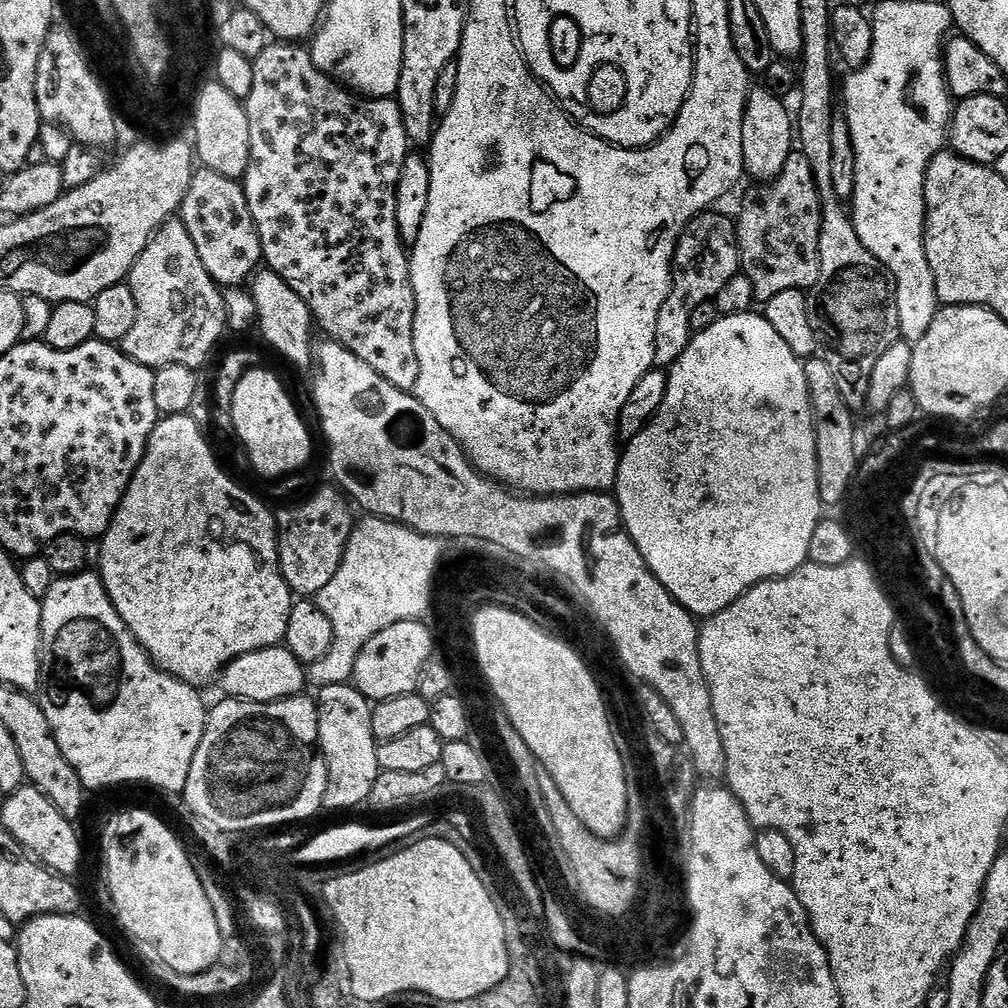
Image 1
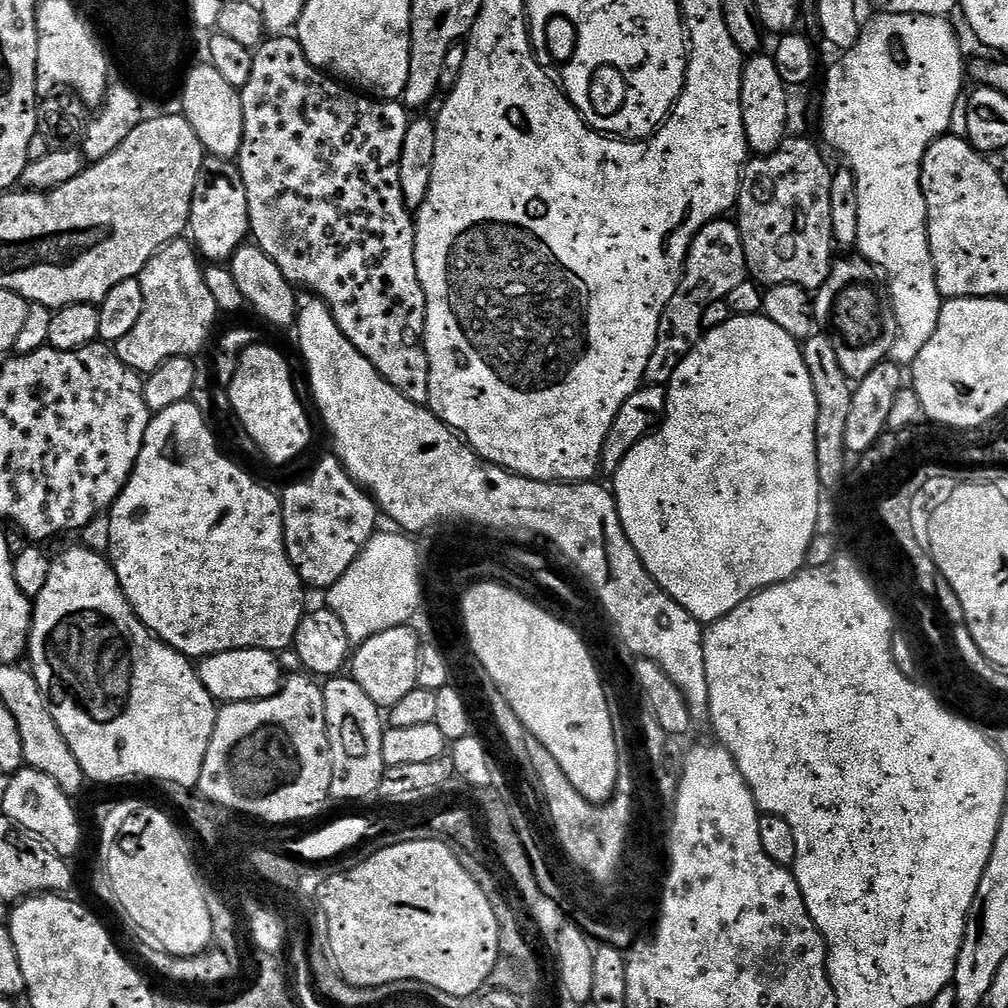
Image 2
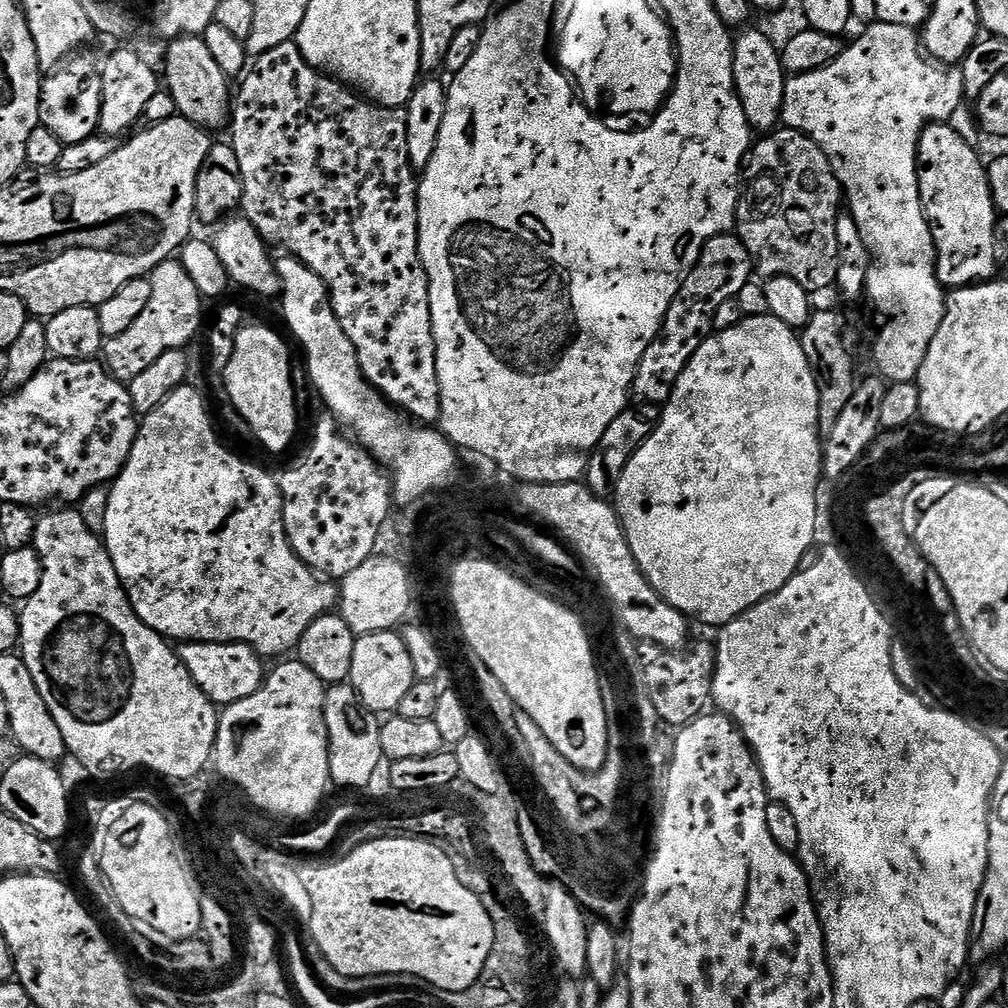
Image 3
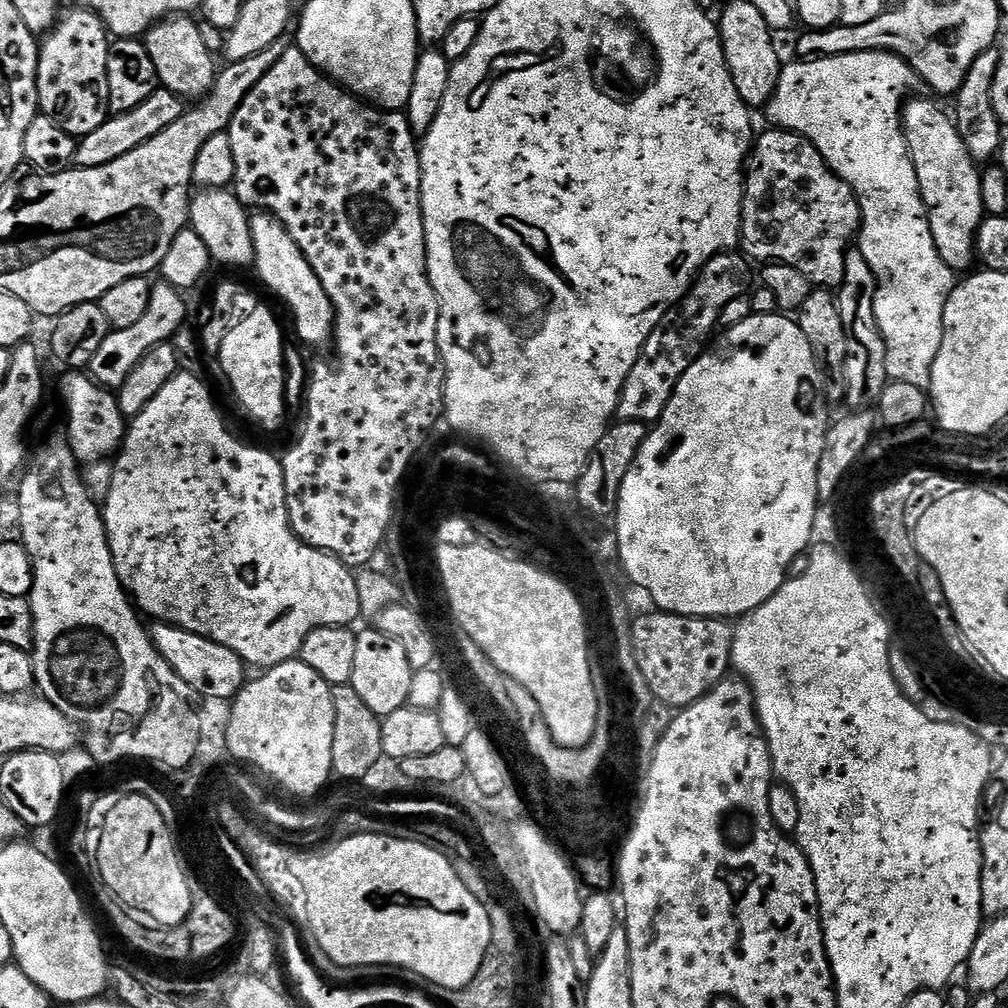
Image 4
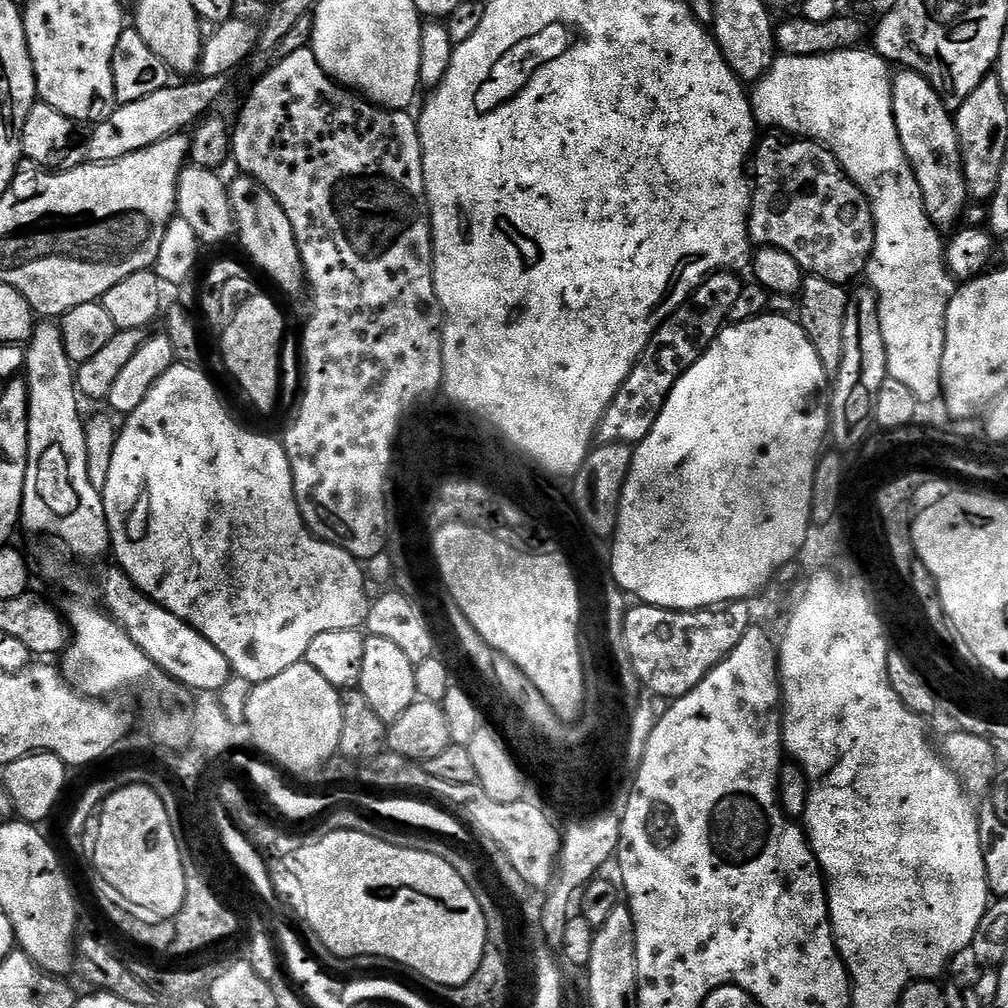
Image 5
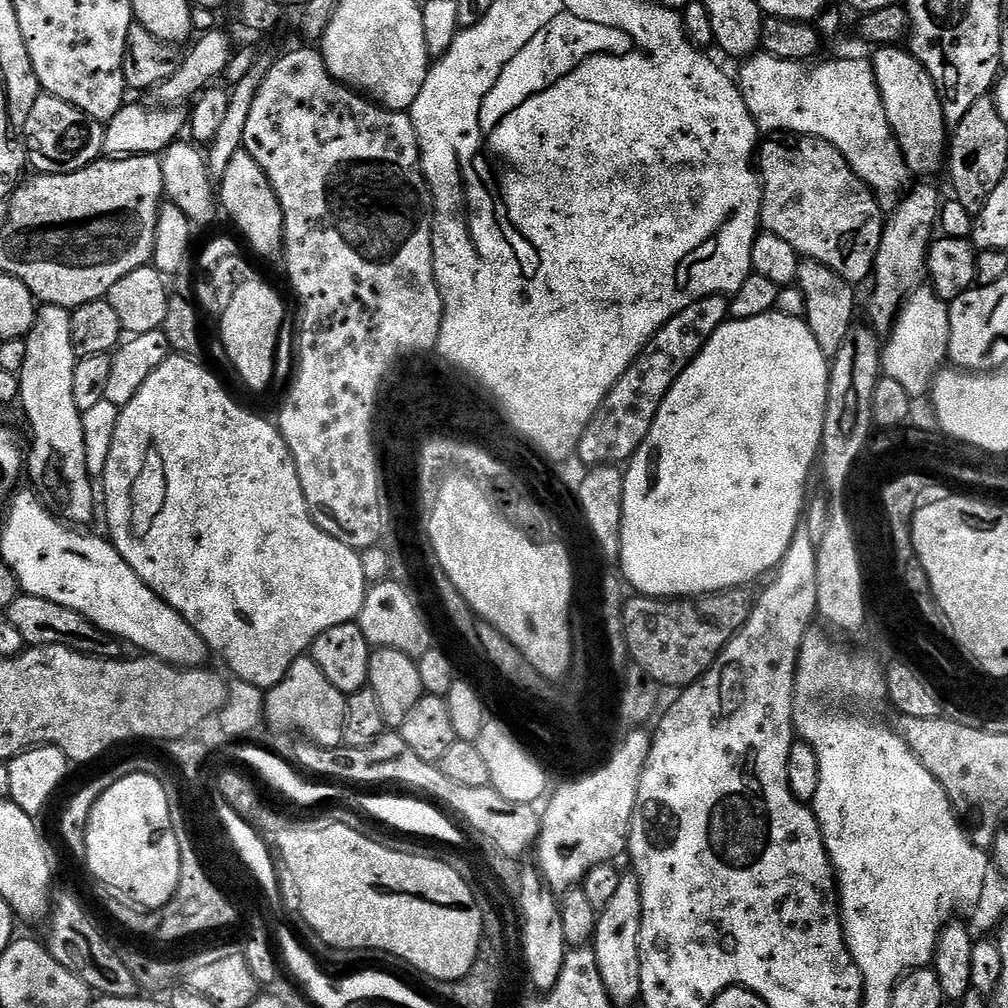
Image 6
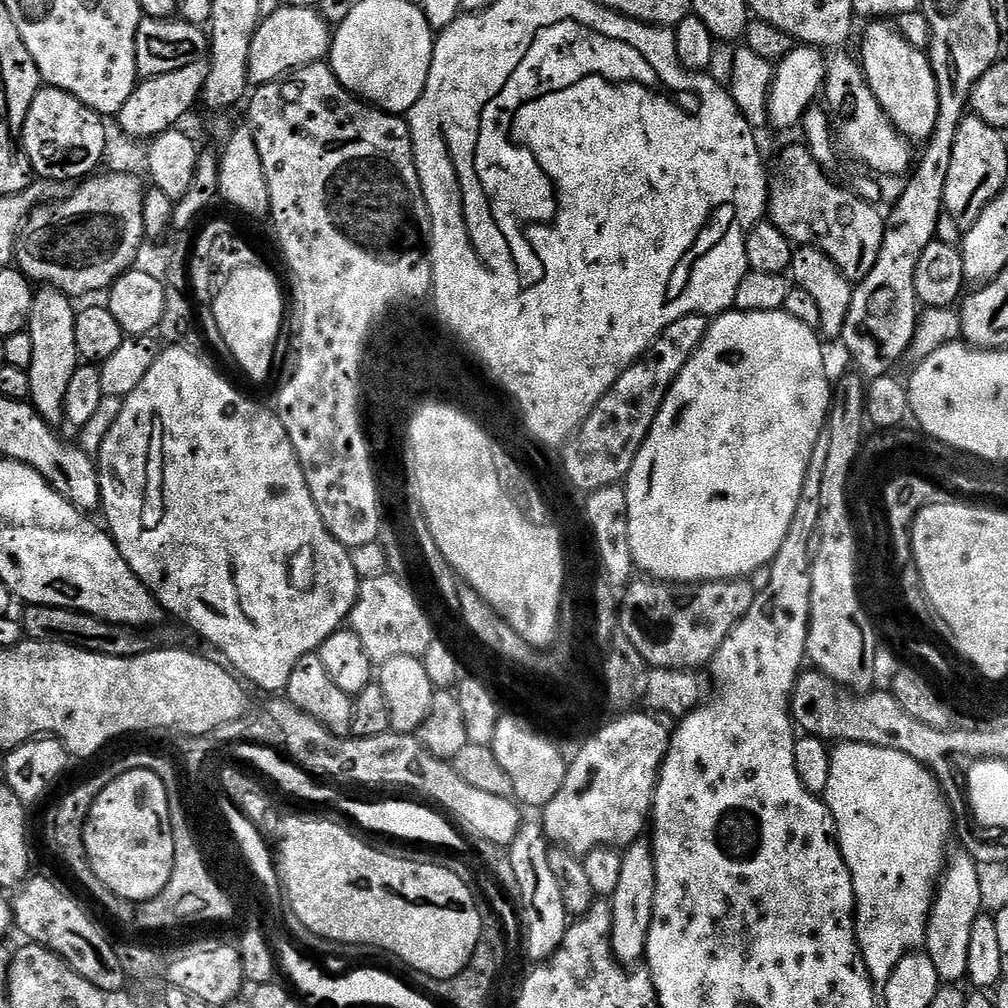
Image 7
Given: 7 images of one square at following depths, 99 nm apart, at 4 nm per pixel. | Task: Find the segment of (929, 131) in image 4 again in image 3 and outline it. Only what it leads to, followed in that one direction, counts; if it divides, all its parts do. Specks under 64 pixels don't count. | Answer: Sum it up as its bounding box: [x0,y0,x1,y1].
[916,123,998,290]

